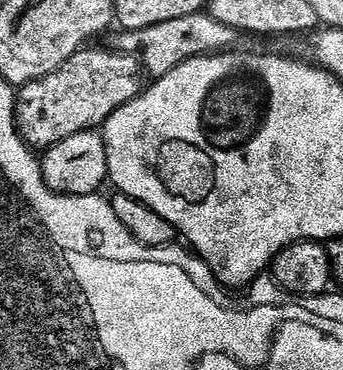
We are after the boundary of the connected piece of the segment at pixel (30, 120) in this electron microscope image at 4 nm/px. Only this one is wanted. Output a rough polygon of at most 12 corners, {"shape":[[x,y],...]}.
{"shape":[[83,47],[21,86],[16,120],[35,151],[142,94],[133,53]]}

